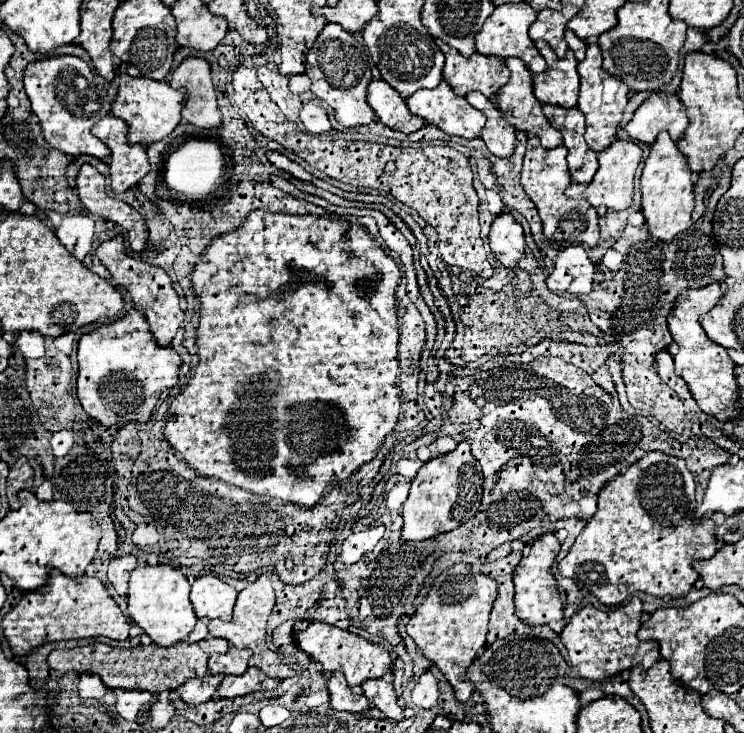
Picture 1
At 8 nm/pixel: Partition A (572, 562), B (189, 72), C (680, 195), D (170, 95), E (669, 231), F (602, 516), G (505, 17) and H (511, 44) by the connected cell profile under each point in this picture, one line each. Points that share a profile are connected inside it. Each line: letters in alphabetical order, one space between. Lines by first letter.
A F
B
C E
D
G H

